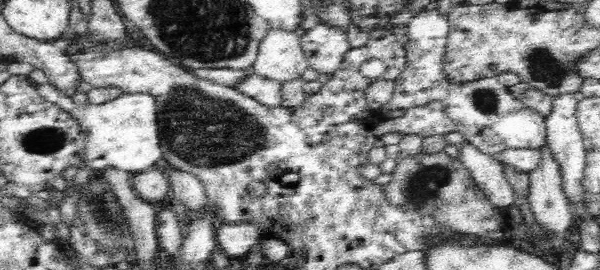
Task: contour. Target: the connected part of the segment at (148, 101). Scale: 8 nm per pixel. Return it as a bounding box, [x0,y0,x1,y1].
[28,69,163,175]

